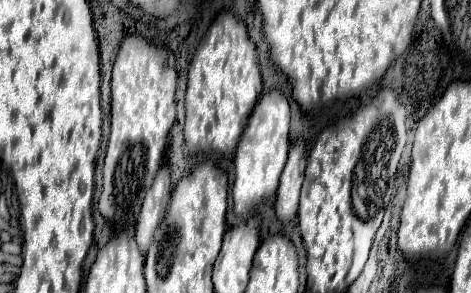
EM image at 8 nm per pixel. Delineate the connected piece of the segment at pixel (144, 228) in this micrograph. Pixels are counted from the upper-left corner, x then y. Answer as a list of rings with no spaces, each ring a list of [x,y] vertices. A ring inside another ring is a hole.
[[[162,165],[154,177],[150,191],[146,191],[146,197],[144,197],[144,203],[142,203],[138,221],[136,221],[136,243],[142,251],[142,255],[146,255],[152,233],[156,231],[156,227],[164,215],[164,209],[170,201],[170,189],[172,189],[170,169],[166,165]]]

